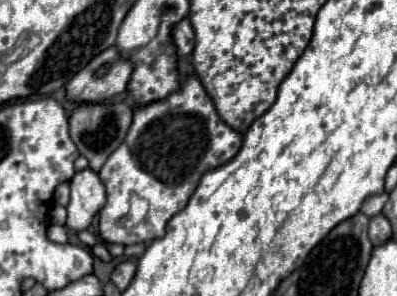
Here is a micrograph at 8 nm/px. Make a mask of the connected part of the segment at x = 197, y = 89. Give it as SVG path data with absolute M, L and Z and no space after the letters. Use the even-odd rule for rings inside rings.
M191 75L185 81L181 81L181 87L175 93L171 93L167 99L151 101L149 105L135 105L133 123L129 127L125 141L121 141L121 145L109 155L109 159L105 161L105 165L99 171L99 177L105 183L105 193L107 193L107 203L99 211L101 237L105 241L121 243L121 245L151 243L153 239L163 237L169 219L187 205L201 175L209 169L215 169L223 163L227 163L237 153L237 149L241 149L241 141L243 141L241 135L219 117L213 99L207 95L207 91L203 89L197 75ZM131 193L137 193L139 197L149 201L149 213L139 225L127 229L127 227L119 225L119 219L125 217L129 211Z

